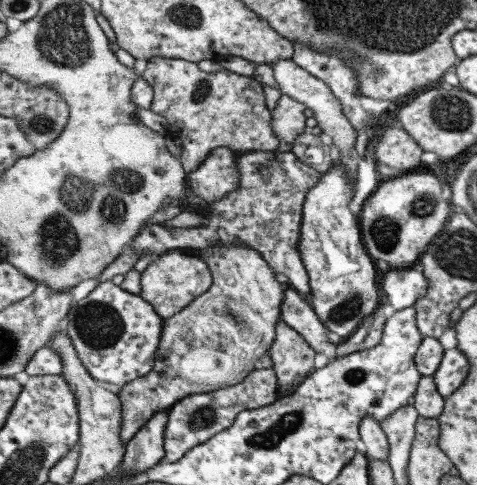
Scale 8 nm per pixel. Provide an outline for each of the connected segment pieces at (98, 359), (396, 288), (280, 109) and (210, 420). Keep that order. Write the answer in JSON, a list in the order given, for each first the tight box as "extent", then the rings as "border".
[{"extent":[64,281,164,385],"border":[[[105,281],[96,283],[83,299],[70,303],[64,323],[67,336],[86,371],[98,382],[125,385],[138,376],[146,375],[152,369],[164,319],[157,316],[152,306],[140,295],[125,292],[119,285]]]},{"extent":[381,269,427,310],"border":[[[391,269],[383,276],[381,290],[385,292],[393,310],[412,306],[427,290],[427,281],[421,272],[413,269]]]},{"extent":[270,95,305,152],"border":[[[280,95],[276,107],[270,112],[271,129],[279,140],[277,152],[291,150],[291,143],[297,135],[305,132],[305,105]]]},{"extent":[163,367,279,463],"border":[[[272,367],[253,369],[237,384],[211,392],[192,394],[177,400],[168,409],[168,419],[163,431],[164,458],[167,463],[182,459],[190,448],[209,440],[217,432],[229,428],[238,412],[261,408],[277,400],[279,386]]]}]

